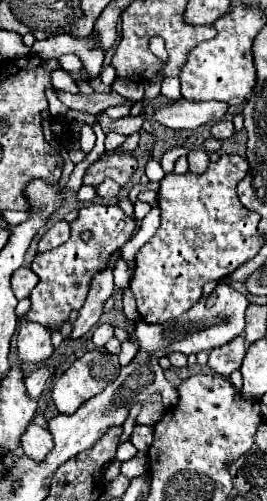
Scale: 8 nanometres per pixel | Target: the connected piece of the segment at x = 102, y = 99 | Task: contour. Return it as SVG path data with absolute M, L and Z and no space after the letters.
M59 91L57 97L73 111L79 111L79 113L89 113L89 115L97 115L99 111L111 107L111 105L133 105L135 101L131 99L125 99L121 97L119 93L115 91L109 91L109 93L97 93L97 95L73 95L73 93L65 93L65 91Z

